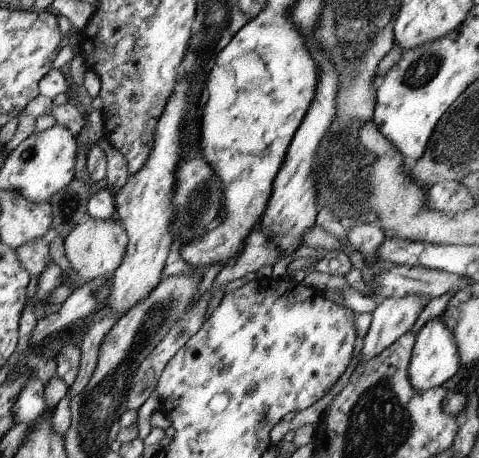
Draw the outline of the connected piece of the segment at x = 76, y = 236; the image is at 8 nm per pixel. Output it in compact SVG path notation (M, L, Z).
M89 217L87 221L81 222L66 236L65 256L70 262L71 268L82 280L94 280L98 276L110 277L123 263L129 239L126 229L122 224L116 223L114 218L96 220L96 218Z

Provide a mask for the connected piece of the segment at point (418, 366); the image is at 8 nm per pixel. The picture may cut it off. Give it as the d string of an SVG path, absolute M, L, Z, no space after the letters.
M441 317L432 318L424 324L420 333L415 334L412 358L408 366L408 380L416 392L426 392L430 388L442 386L460 370L460 356L452 330L444 324Z

